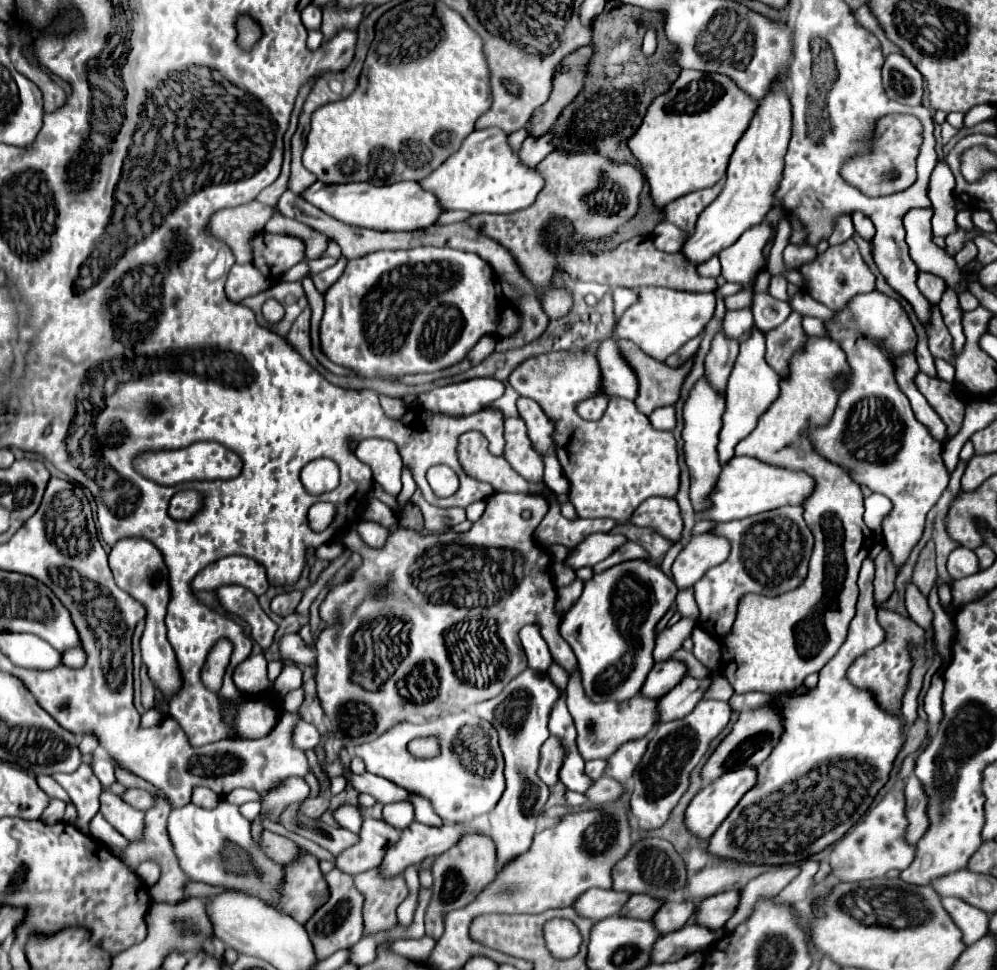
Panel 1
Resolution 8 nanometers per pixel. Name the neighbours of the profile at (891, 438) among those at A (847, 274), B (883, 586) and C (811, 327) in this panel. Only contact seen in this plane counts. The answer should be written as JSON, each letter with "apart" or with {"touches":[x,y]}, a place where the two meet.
{"A":{"touches":[852,298]},"B":{"touches":[890,559]},"C":{"touches":[826,328]}}

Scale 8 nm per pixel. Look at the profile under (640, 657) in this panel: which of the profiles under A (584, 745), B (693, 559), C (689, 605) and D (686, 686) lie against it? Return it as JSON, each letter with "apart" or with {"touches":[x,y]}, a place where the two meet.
{"A":{"touches":[604,700]},"B":{"touches":[675,583]},"C":{"touches":[675,597]},"D":"apart"}

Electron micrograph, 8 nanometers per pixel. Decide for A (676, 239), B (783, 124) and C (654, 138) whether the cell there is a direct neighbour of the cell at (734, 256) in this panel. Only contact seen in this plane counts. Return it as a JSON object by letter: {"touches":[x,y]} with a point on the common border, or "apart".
{"A":"apart","B":{"touches":[740,236]},"C":"apart"}

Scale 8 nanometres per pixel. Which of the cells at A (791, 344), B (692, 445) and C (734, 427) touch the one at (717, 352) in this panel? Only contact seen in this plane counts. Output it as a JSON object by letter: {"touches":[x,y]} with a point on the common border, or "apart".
{"A":"apart","B":{"touches":[712,386]},"C":{"touches":[731,369]}}

